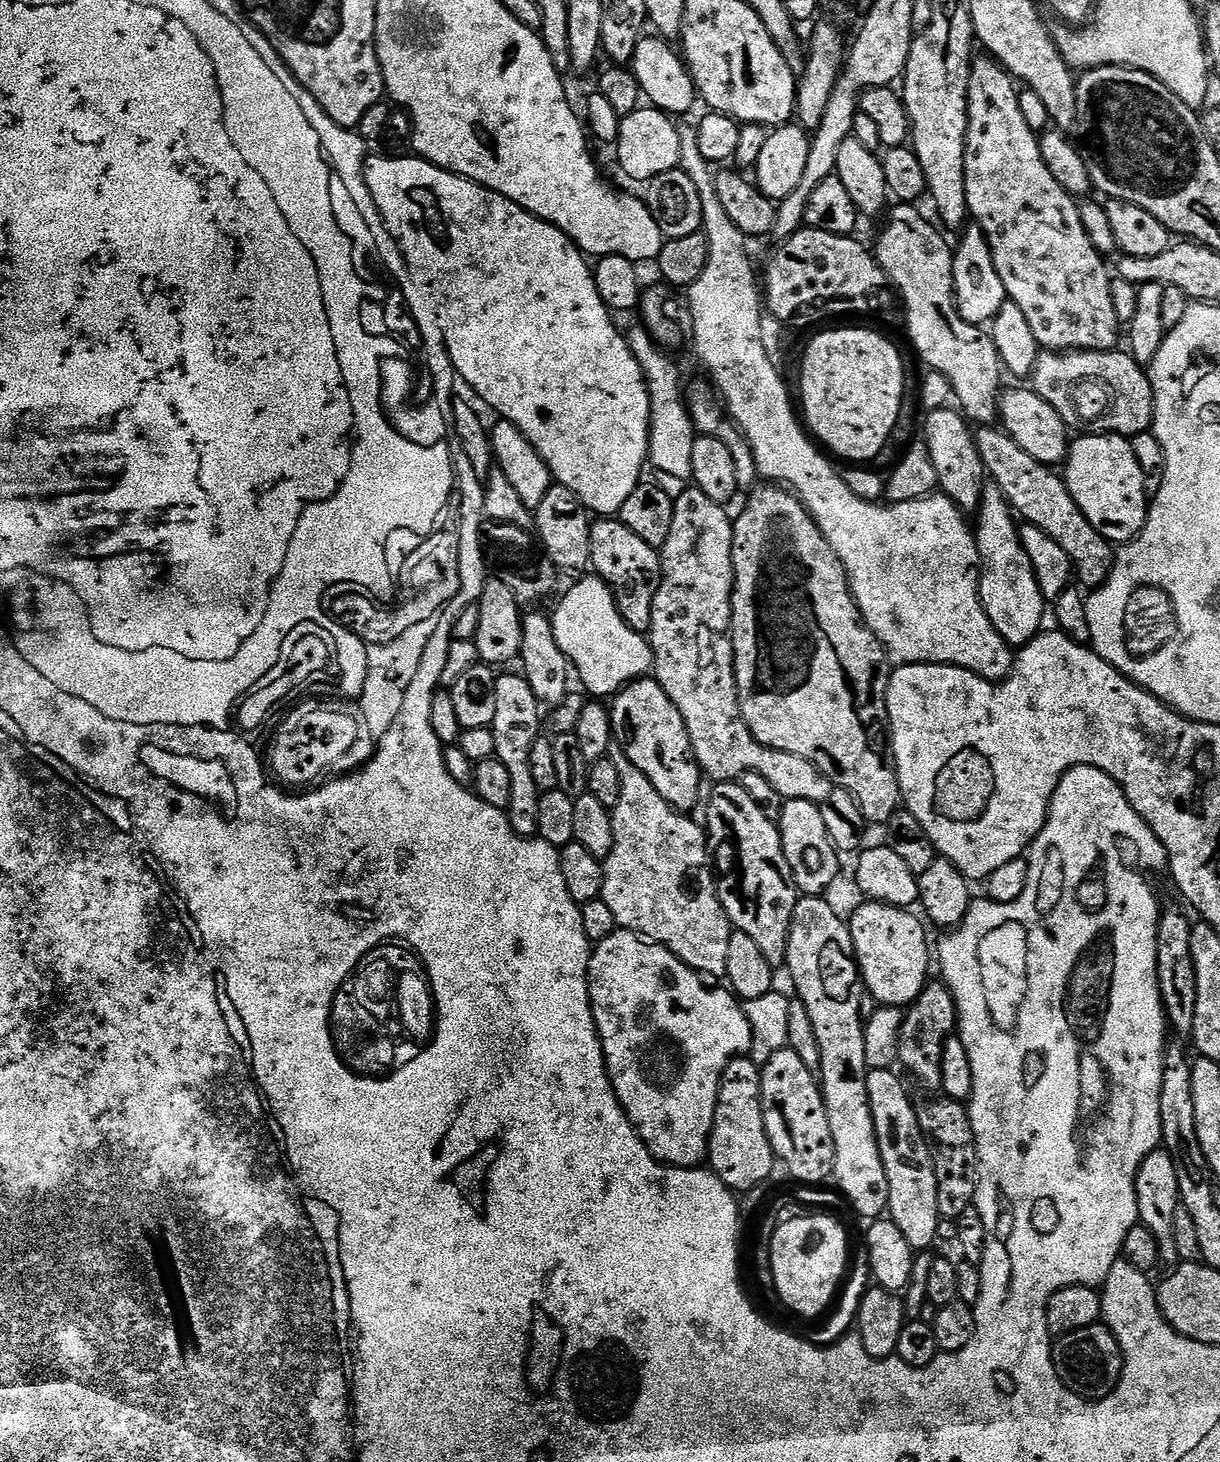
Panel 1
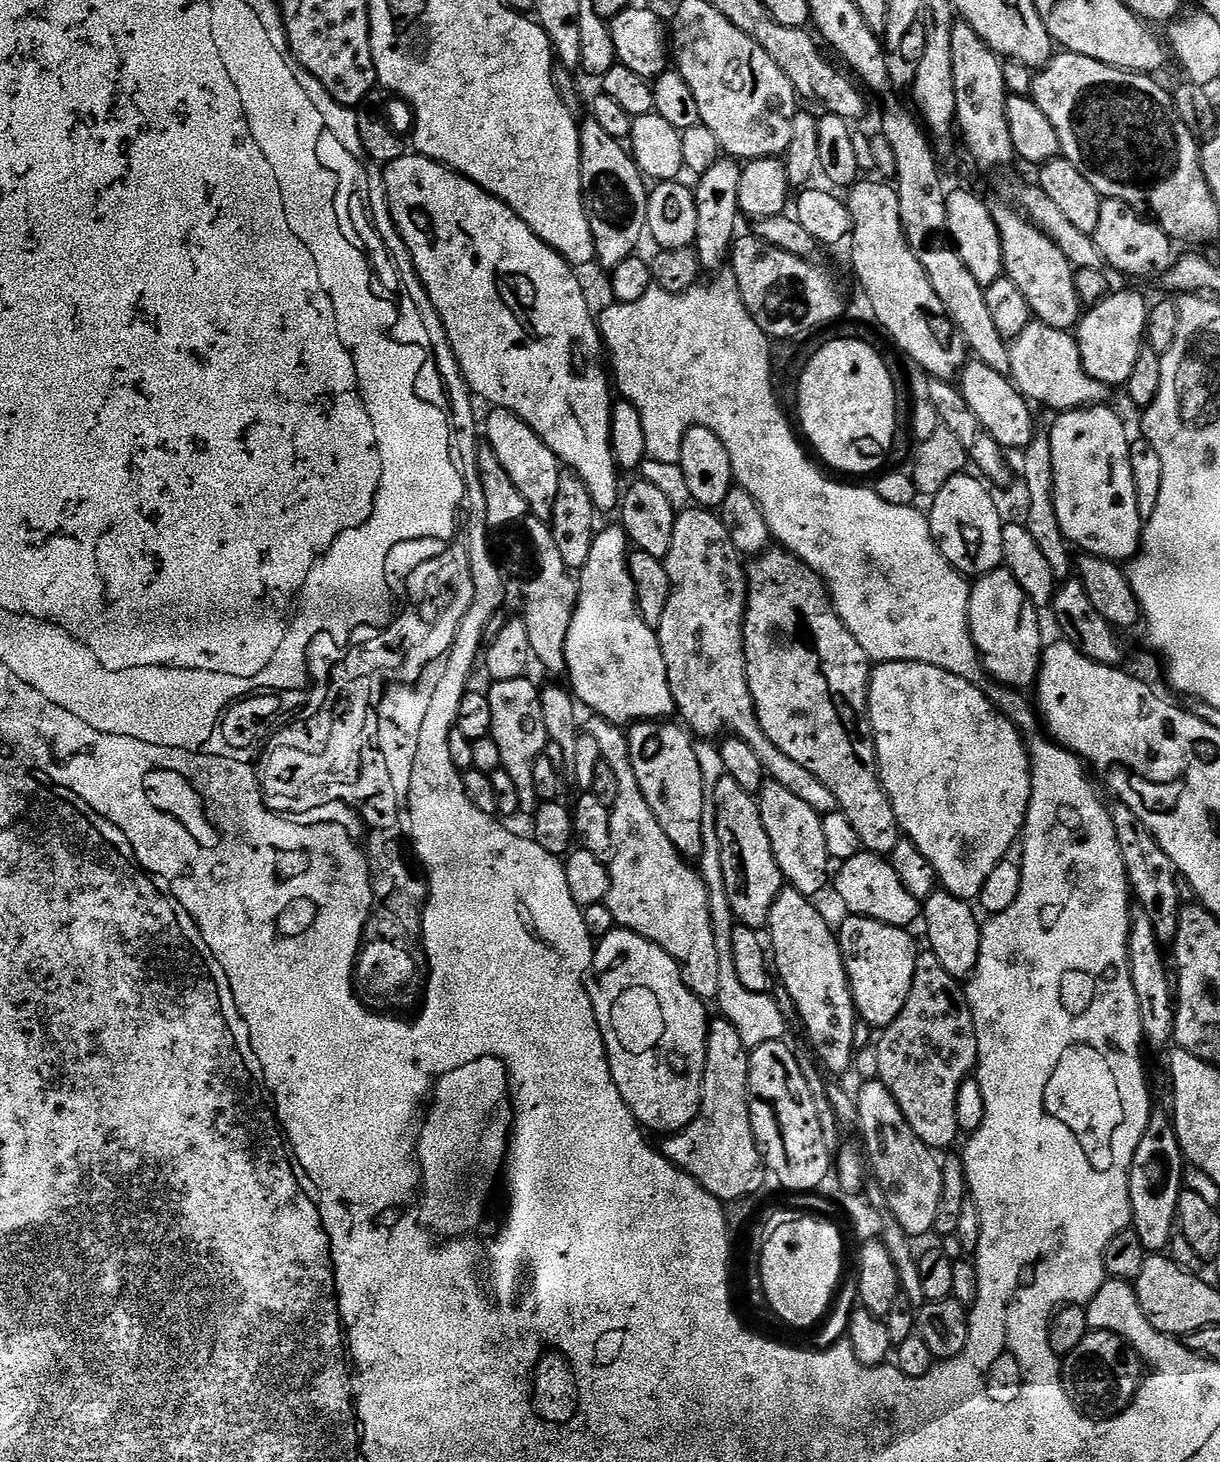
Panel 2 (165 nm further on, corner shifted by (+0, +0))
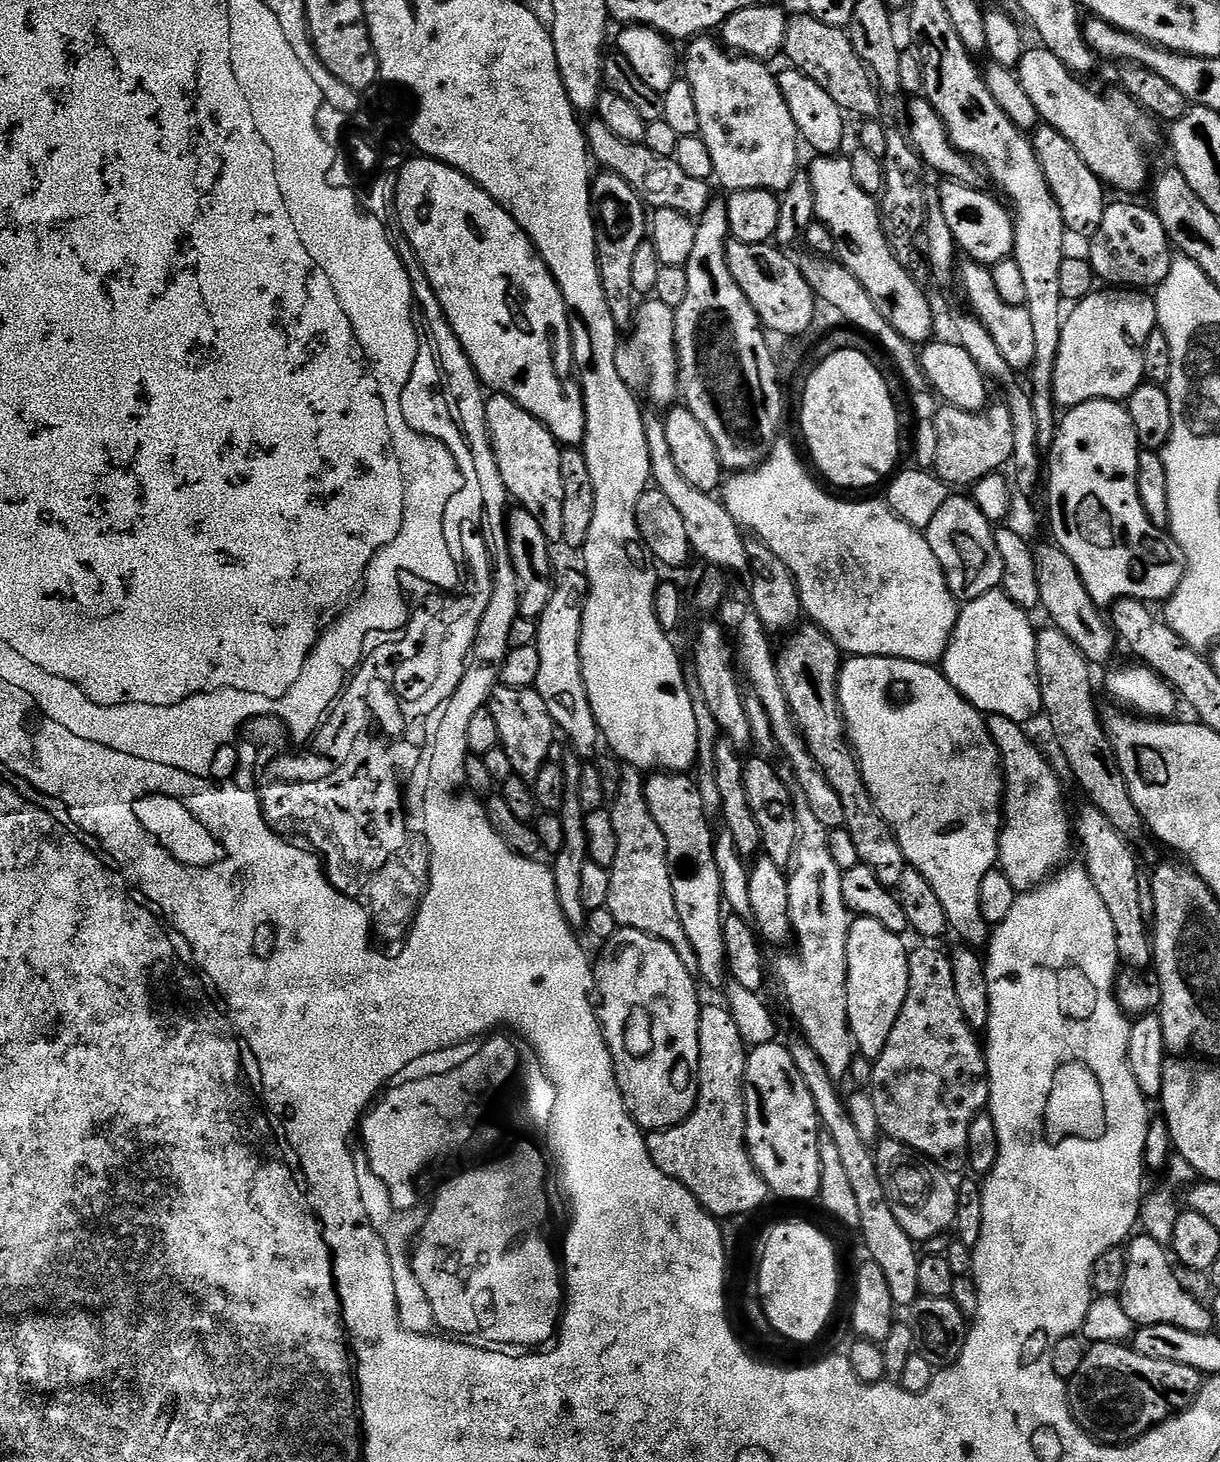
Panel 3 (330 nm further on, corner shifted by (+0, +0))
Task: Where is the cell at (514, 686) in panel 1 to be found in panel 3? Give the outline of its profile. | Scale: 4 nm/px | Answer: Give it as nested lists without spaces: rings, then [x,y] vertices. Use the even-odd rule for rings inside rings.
[[[497,686],[493,688],[486,707],[494,714],[494,723],[498,725],[500,735],[500,747],[504,748],[510,757],[512,775],[532,785],[538,778],[538,770],[542,770],[542,766],[549,763],[550,746],[558,736],[556,723],[550,718],[550,710],[546,710],[546,702],[542,702],[535,687]]]

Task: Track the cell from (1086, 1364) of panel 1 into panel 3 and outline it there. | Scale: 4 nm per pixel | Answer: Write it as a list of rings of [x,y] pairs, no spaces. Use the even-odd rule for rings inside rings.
[[[1123,1343],[1094,1344],[1082,1358],[1078,1374],[1066,1383],[1068,1405],[1080,1429],[1102,1444],[1115,1446],[1137,1440],[1162,1421],[1183,1412],[1199,1394],[1202,1377],[1190,1366],[1146,1358]]]

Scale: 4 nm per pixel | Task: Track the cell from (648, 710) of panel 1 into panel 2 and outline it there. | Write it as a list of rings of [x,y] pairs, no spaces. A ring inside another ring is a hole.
[[[665,718],[631,725],[626,732],[630,762],[658,826],[666,830],[666,838],[674,842],[681,856],[698,858],[702,854],[702,769],[698,767],[693,733],[683,723],[672,722]]]

